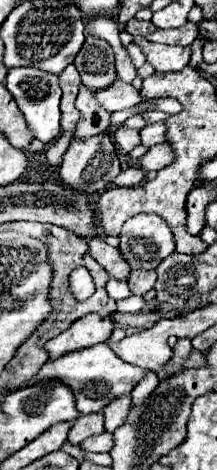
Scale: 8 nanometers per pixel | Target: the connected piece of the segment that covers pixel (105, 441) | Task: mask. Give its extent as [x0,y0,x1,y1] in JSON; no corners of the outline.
[82,432,112,452]

